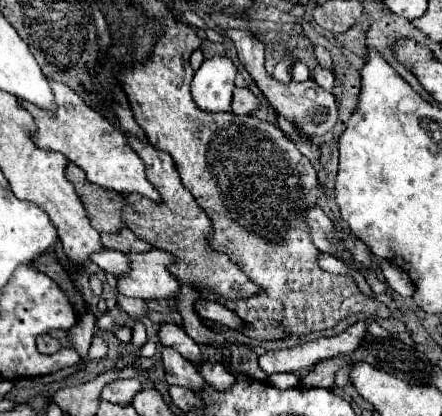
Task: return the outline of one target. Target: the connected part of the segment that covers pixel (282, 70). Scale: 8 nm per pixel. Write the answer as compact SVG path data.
M285 57L281 63L277 63L277 67L273 69L273 77L279 79L281 83L287 83L291 81L291 75L289 75L289 67L295 63L293 57Z

